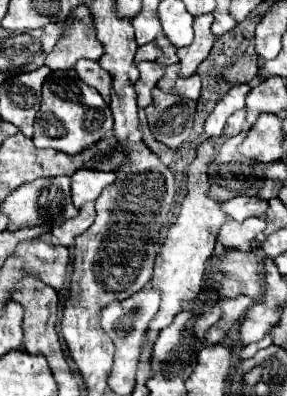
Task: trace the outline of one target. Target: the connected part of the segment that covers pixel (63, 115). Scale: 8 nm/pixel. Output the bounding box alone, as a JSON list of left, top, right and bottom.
[34,71,112,153]

